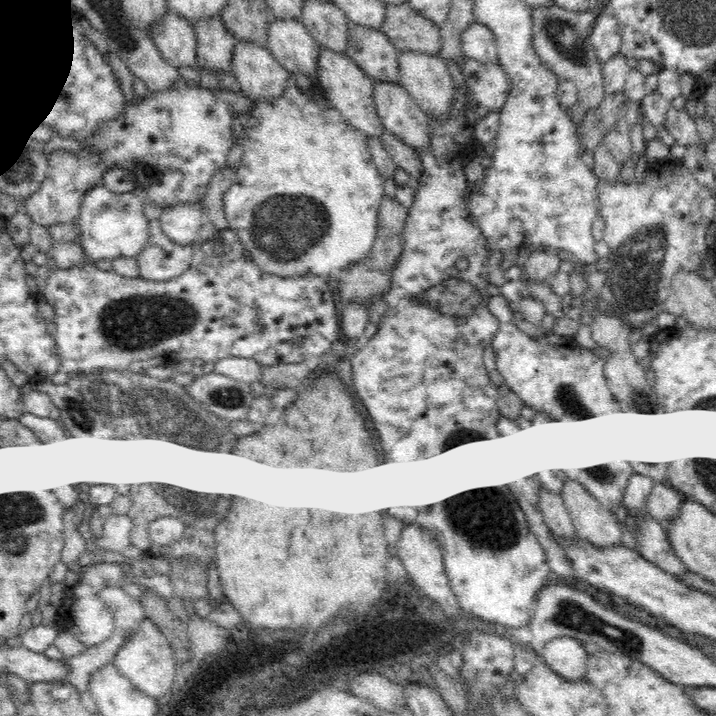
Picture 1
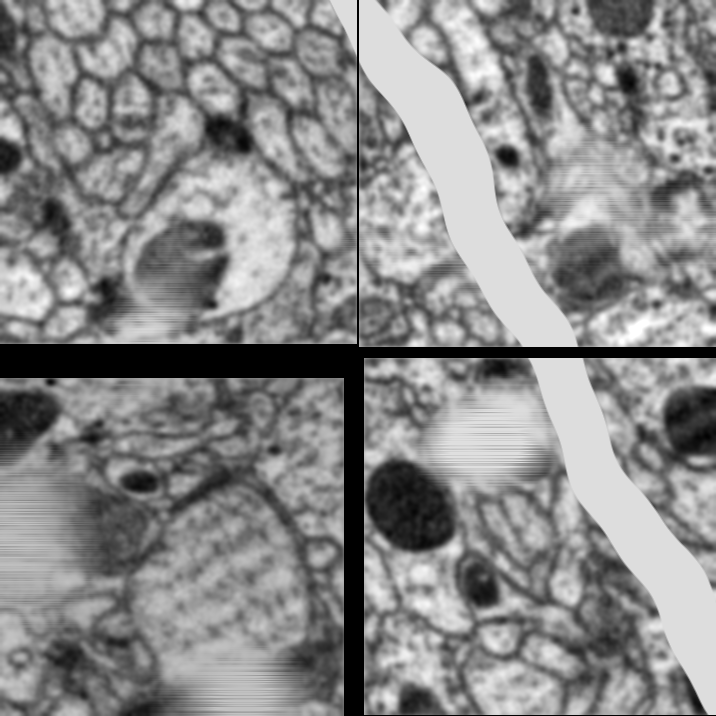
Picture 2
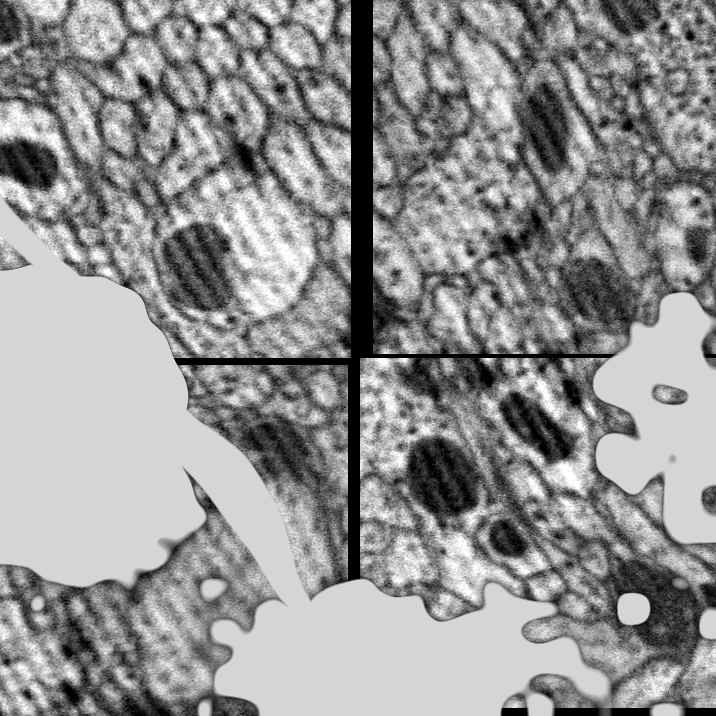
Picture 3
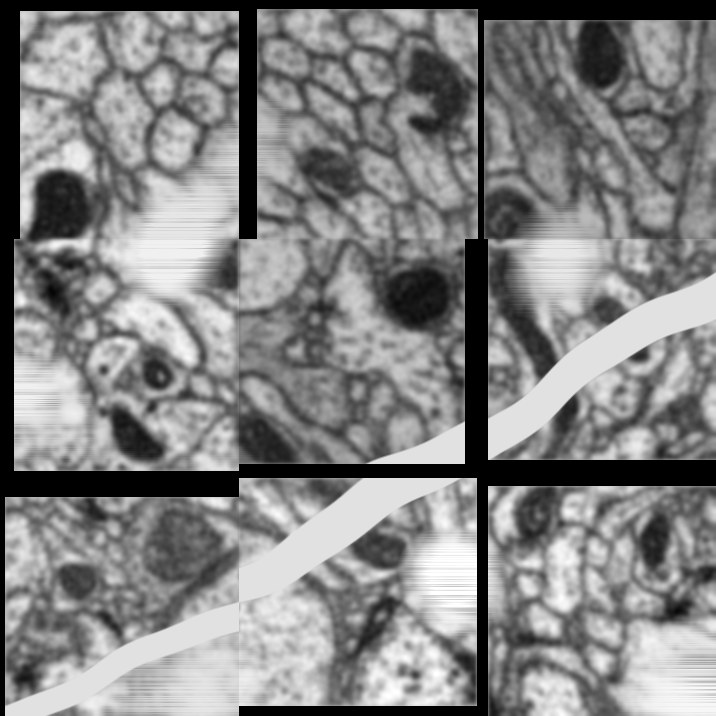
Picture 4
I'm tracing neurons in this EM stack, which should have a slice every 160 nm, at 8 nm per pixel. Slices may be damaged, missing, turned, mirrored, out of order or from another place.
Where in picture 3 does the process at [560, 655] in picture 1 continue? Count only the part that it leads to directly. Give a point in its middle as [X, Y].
[546, 587]

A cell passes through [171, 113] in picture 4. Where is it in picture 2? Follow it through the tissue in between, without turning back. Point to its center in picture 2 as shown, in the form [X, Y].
[109, 59]

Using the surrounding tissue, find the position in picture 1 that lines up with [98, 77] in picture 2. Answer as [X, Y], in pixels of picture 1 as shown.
[192, 40]

